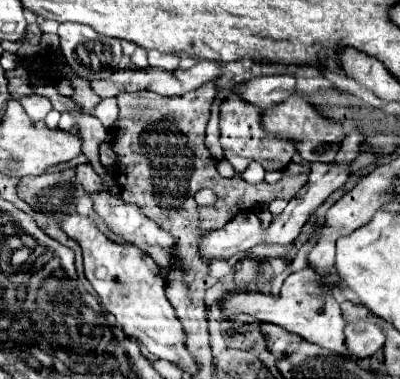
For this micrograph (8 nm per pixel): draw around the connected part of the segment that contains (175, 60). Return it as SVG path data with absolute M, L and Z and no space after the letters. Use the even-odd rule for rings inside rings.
M147 51L149 67L163 67L163 69L175 69L179 65L179 55L159 53L159 51Z

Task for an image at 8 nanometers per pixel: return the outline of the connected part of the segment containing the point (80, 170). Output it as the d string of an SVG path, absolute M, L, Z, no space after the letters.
M81 165L81 167L77 167L77 177L79 177L79 181L81 181L81 185L85 187L87 193L103 191L103 183L101 183L99 175L93 171L91 165Z

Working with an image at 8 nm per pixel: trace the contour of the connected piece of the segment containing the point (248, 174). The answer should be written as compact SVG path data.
M249 165L249 169L242 173L241 179L245 179L248 183L259 183L265 177L265 169L261 169L259 165Z

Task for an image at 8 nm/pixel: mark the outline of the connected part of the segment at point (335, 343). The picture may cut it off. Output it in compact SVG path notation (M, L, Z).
M309 269L289 275L283 281L277 295L275 293L259 293L259 291L235 291L233 295L221 299L219 307L227 315L247 313L247 315L257 317L259 321L269 321L269 323L281 325L289 333L295 333L309 343L315 343L337 355L347 355L349 359L355 359L345 347L345 335L343 335L345 319L341 317L339 303L333 297L325 297L325 301L321 303L321 295L317 293L317 289L313 289L313 273L309 273Z

